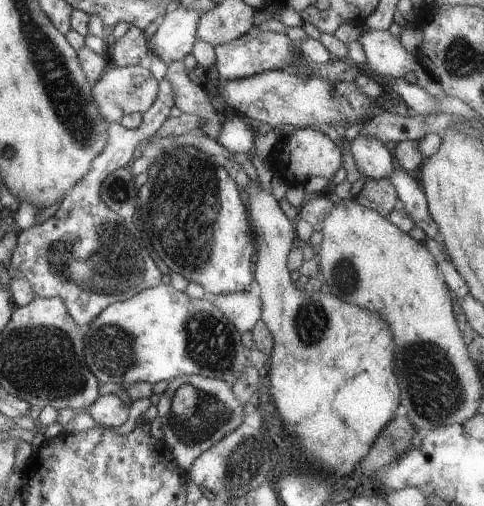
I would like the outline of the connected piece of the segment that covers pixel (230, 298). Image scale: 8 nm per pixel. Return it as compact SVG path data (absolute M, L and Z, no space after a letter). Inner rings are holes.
M252 281L248 291L215 295L211 300L236 327L239 327L240 333L252 331L261 320L261 289L257 281Z

